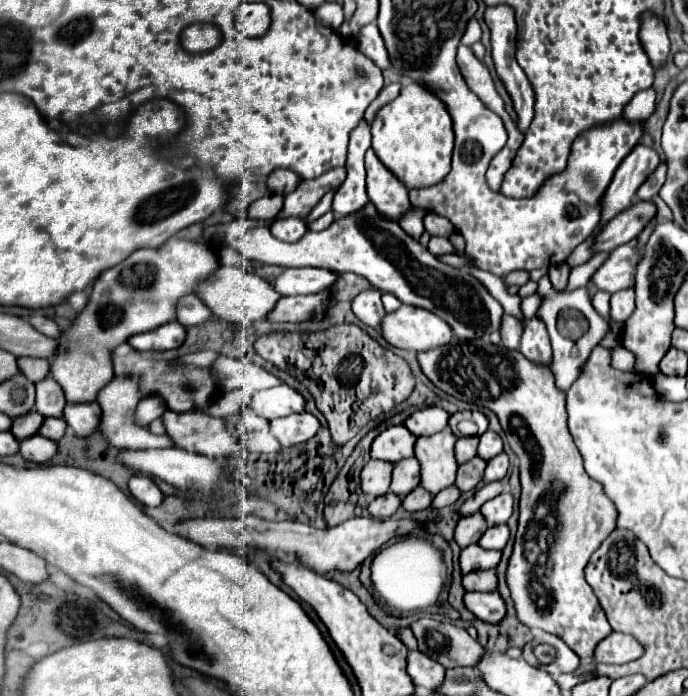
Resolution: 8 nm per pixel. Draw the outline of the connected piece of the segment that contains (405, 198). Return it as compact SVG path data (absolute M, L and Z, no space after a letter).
M371 149L365 155L365 169L369 199L383 217L397 221L411 207L407 187L389 169L385 169Z

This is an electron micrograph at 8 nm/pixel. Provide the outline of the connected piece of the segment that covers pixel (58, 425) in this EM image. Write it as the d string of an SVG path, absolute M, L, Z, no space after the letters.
M49 417L43 421L41 429L39 429L39 435L51 439L51 441L61 441L61 437L65 435L67 431L67 425L63 419L55 419L55 417Z

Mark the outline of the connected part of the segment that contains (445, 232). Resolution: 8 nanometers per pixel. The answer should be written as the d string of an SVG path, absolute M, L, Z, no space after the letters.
M429 213L427 217L425 217L425 229L431 233L431 235L441 235L441 237L449 237L451 233L455 233L455 229L453 229L453 223L449 221L449 219L445 219L445 217L441 217L441 215L433 215L433 213Z

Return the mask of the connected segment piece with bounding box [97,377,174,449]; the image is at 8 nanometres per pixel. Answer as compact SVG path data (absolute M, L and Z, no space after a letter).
M113 377L111 383L107 383L99 395L97 395L97 403L103 409L101 415L101 425L99 429L103 431L103 435L107 437L107 441L119 449L165 449L174 446L168 435L151 435L147 427L139 427L133 421L133 411L137 407L137 403L141 401L139 389L137 389L137 381L129 379L129 377Z

